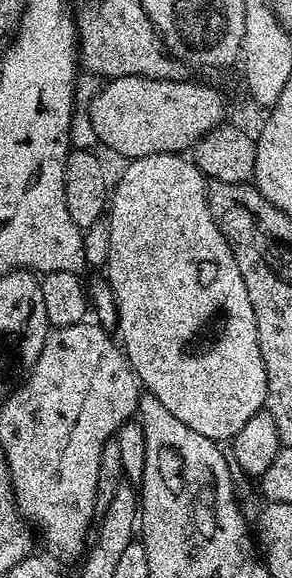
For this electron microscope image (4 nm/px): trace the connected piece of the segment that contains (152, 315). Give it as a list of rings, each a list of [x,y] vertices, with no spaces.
[[[155,153],[145,157],[129,160],[124,174],[114,181],[110,193],[110,208],[106,213],[108,230],[110,231],[110,251],[106,266],[106,280],[116,300],[116,321],[118,324],[119,344],[124,355],[136,373],[141,386],[156,396],[190,431],[198,431],[198,435],[206,435],[206,439],[217,443],[231,442],[233,437],[246,427],[249,419],[265,408],[268,399],[268,376],[262,363],[262,351],[258,347],[258,323],[254,315],[254,307],[250,307],[250,294],[246,291],[246,279],[242,271],[238,271],[238,263],[232,254],[230,243],[222,235],[218,223],[214,223],[214,215],[210,215],[208,206],[208,186],[204,173],[196,166],[196,162],[179,153]]]

